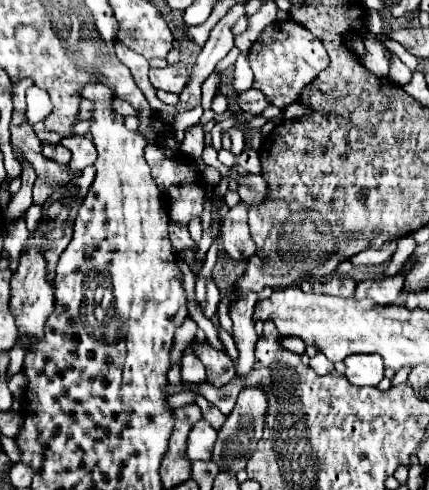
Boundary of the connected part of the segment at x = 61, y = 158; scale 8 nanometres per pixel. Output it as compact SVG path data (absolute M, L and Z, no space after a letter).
M41 144L43 146L43 154L59 164L67 164L71 160L71 150L65 148L63 144Z

